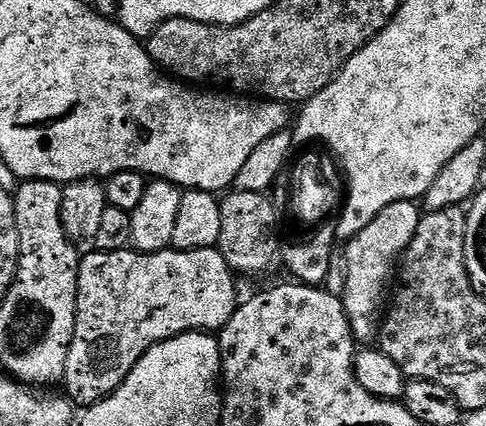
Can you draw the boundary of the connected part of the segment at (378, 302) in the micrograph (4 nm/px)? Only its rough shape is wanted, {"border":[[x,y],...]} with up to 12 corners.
{"border":[[394,202],[347,241],[353,338],[380,335],[394,273],[422,208]]}

